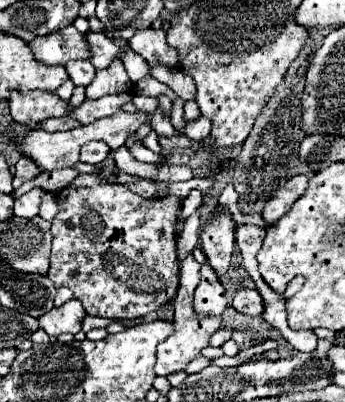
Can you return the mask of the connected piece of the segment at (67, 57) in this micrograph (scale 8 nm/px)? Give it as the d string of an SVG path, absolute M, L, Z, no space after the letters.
M74 25L60 29L60 33L50 33L48 37L36 37L36 41L28 45L34 57L44 65L66 65L68 61L90 57L84 35Z

